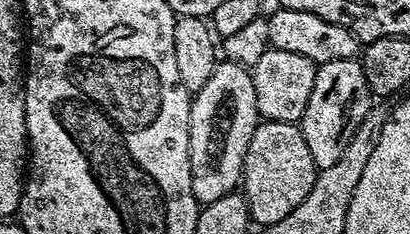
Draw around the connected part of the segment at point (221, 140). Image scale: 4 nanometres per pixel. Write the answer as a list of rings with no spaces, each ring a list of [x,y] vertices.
[[[220,61],[213,76],[209,76],[205,88],[194,91],[191,100],[191,123],[189,124],[189,152],[191,153],[191,179],[193,196],[201,204],[221,200],[221,196],[236,193],[243,177],[245,152],[249,152],[249,140],[261,119],[257,112],[257,92],[253,92],[253,80],[248,67],[235,62]]]

